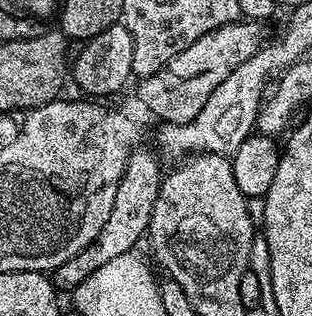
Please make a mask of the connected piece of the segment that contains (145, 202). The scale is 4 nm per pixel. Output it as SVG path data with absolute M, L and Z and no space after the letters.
M135 147L130 150L130 158L124 167L124 175L116 187L116 199L112 203L112 215L104 219L104 227L100 227L100 235L84 251L80 251L68 263L60 263L60 267L53 270L52 280L54 288L59 291L72 291L88 275L93 275L99 267L104 267L111 259L116 259L119 255L133 253L139 247L138 240L147 236L150 220L152 219L152 207L156 207L156 195L162 186L164 176L163 162L159 154L153 148L141 149Z

